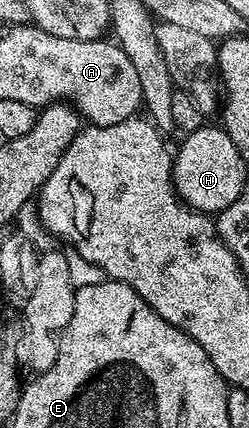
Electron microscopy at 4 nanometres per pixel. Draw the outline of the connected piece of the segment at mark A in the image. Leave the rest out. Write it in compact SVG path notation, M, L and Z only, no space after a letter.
M53 35L45 40L47 40L47 72L35 72L37 76L29 76L27 92L19 92L20 102L34 108L42 108L53 102L66 100L78 111L79 117L92 126L121 124L140 113L143 105L141 80L137 77L129 56L125 56L118 42L114 40L82 42L81 40L61 39Z

